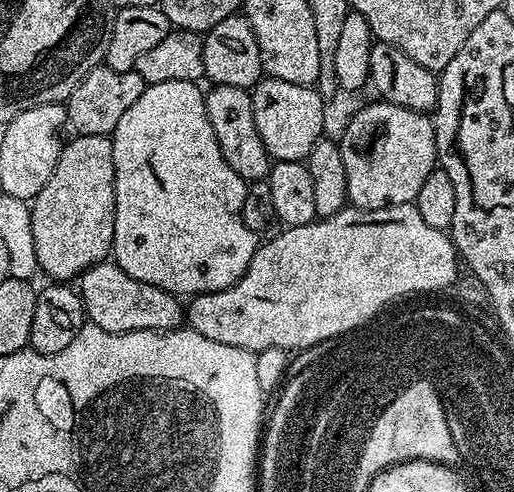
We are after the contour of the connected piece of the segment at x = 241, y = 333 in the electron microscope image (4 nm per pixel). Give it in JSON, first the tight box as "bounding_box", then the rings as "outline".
{"bounding_box":[185,203,461,351],"outline":[[[413,203],[384,209],[344,207],[334,217],[316,219],[308,225],[287,227],[283,231],[256,248],[245,275],[241,275],[237,283],[216,293],[194,294],[186,302],[185,321],[190,329],[228,347],[302,351],[320,337],[327,338],[363,321],[363,317],[388,297],[400,293],[408,298],[435,293],[450,285],[452,288],[461,276],[461,258],[450,236],[442,229],[429,227]]]}

